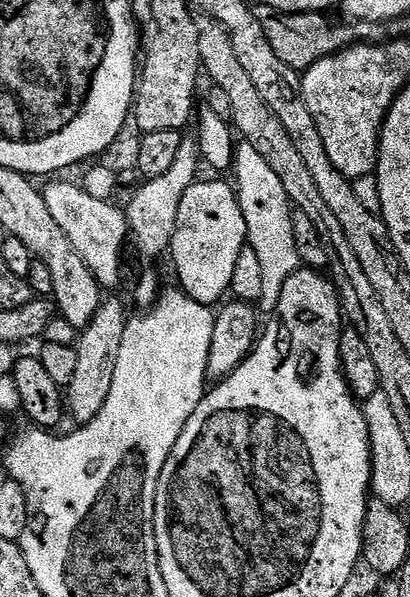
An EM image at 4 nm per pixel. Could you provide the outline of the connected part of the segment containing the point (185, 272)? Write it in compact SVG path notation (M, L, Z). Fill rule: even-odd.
M197 180L186 196L182 196L178 237L170 247L170 259L180 277L179 289L198 300L198 304L215 307L221 301L219 298L231 291L234 264L247 241L248 225L242 216L235 189L229 183L227 186L224 182Z

